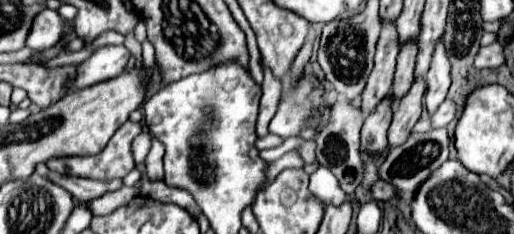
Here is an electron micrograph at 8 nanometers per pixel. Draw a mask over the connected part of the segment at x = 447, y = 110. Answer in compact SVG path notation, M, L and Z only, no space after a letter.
M444 100L444 104L442 104L442 106L436 110L436 114L432 116L432 124L434 124L436 128L448 126L448 124L456 118L456 112L458 112L456 102L454 102L454 100Z

